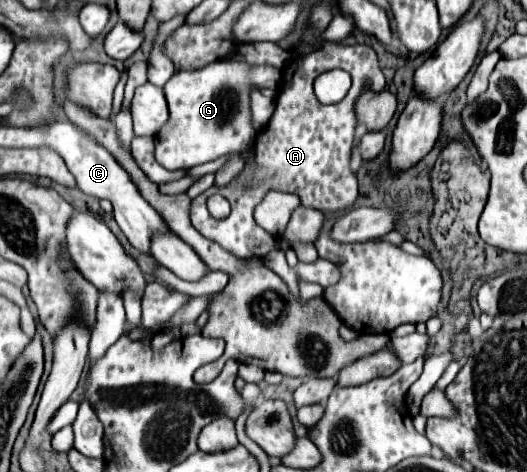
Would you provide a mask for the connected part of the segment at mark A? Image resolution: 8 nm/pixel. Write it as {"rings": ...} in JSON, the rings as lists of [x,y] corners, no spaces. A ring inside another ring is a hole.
{"rings":[[[329,44],[321,52],[313,52],[303,56],[297,62],[291,78],[283,78],[275,112],[269,124],[255,138],[253,164],[245,164],[241,174],[233,178],[227,186],[213,186],[193,198],[191,202],[191,222],[193,226],[209,240],[221,244],[225,250],[241,256],[241,258],[263,258],[271,248],[275,248],[277,236],[267,234],[257,226],[253,218],[255,206],[263,200],[269,190],[281,190],[297,194],[301,206],[315,208],[323,214],[345,212],[353,206],[357,198],[357,178],[349,168],[351,146],[355,134],[355,110],[353,104],[363,90],[363,82],[371,80],[371,88],[375,92],[385,90],[385,76],[377,64],[377,54],[371,46],[343,46]],[[333,68],[341,68],[351,74],[353,86],[347,92],[347,98],[333,106],[325,106],[315,98],[313,80]],[[211,194],[221,194],[231,204],[231,214],[223,220],[211,218],[207,212],[207,198]]]}

